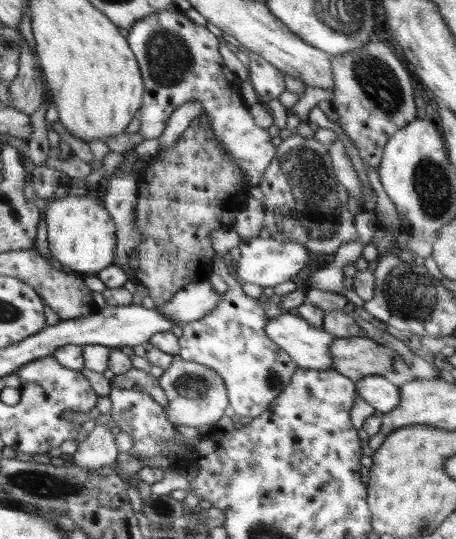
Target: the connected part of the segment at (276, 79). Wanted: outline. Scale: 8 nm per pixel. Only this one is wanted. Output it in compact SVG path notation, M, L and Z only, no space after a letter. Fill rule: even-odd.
M250 52L249 77L251 86L255 89L258 103L267 105L271 99L277 99L285 91L284 74L277 71L271 63L262 56Z

